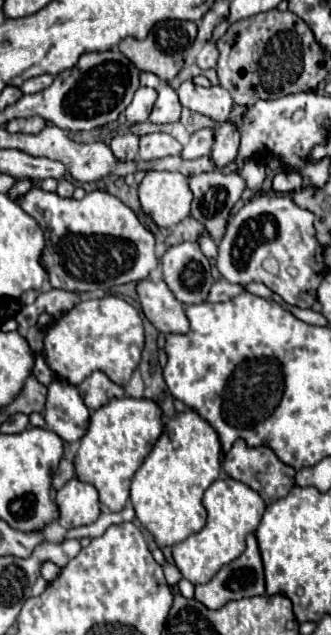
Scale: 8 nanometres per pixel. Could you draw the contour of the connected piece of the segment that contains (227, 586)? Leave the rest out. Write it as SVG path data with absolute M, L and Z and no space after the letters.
M250 535L246 539L246 551L234 559L232 563L224 565L208 583L204 585L196 585L196 593L194 599L200 601L204 607L208 609L220 609L224 607L228 601L236 601L236 599L244 599L244 597L256 597L256 595L264 595L264 571L262 571L262 559L260 559L260 551L258 551L258 543L256 537Z

